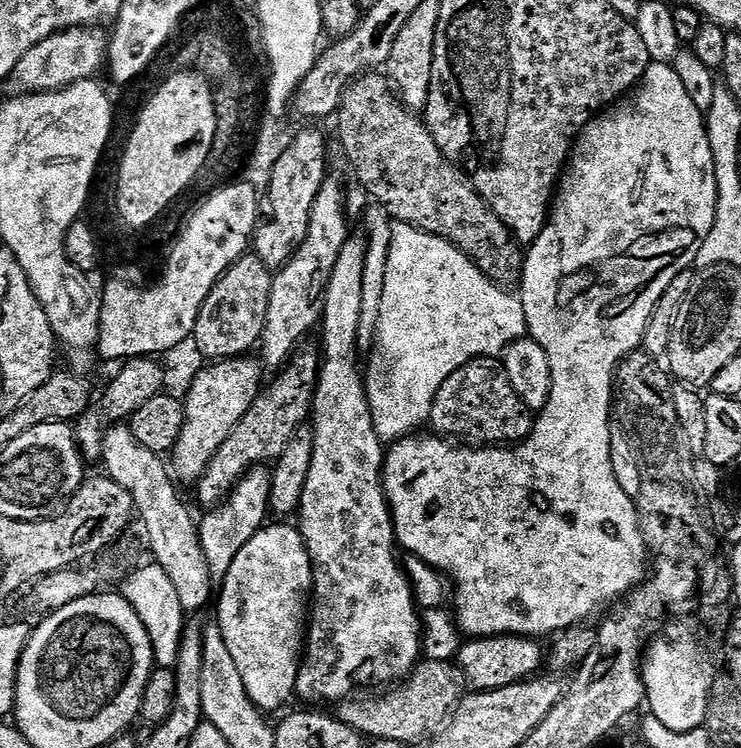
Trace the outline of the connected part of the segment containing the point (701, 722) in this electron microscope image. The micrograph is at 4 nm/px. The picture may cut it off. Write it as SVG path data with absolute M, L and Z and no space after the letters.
M668 624L656 641L647 645L642 656L646 708L667 730L692 731L704 728L708 705L713 699L712 664L695 632L686 624Z

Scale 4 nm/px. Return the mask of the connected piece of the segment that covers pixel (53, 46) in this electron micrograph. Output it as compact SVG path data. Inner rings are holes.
M95 27L86 28L67 28L65 32L55 32L50 38L46 38L42 42L38 42L38 46L34 46L30 50L26 50L26 54L22 54L22 58L18 62L14 73L14 81L21 93L31 94L33 92L59 92L61 88L68 88L78 80L90 80L97 74L96 71L103 69L106 64L108 54L107 35L99 36Z

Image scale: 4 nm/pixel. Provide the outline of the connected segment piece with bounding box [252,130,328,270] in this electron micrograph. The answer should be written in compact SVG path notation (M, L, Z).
M302 130L293 135L280 158L276 160L265 195L268 200L268 218L261 217L253 231L253 253L269 270L278 270L287 264L309 230L309 216L318 190L324 184L326 173L324 136L318 130Z

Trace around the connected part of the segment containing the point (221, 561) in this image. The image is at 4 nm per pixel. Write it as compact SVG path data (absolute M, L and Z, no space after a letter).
M253 466L236 481L231 492L220 501L219 504L209 507L204 517L199 517L198 533L200 535L200 546L204 555L204 563L209 569L217 568L220 574L227 572L230 562L238 554L254 534L265 527L269 519L268 507L269 487L272 478L269 469L264 466Z

